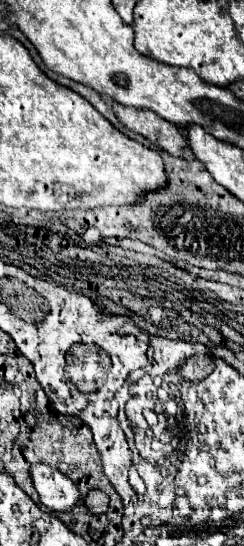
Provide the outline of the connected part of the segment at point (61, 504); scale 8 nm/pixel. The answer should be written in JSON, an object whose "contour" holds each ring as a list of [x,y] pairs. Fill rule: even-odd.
{"contour":[[[32,464],[30,476],[40,496],[40,502],[48,510],[66,512],[82,500],[80,492],[76,490],[76,484],[68,476],[64,476],[58,468],[46,464]]]}

